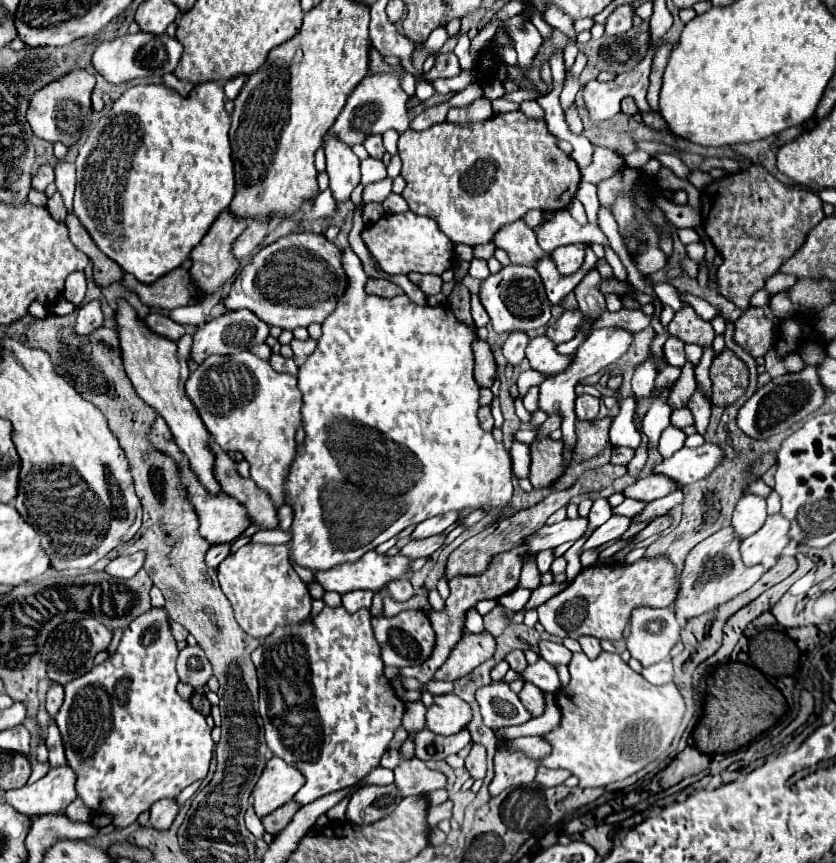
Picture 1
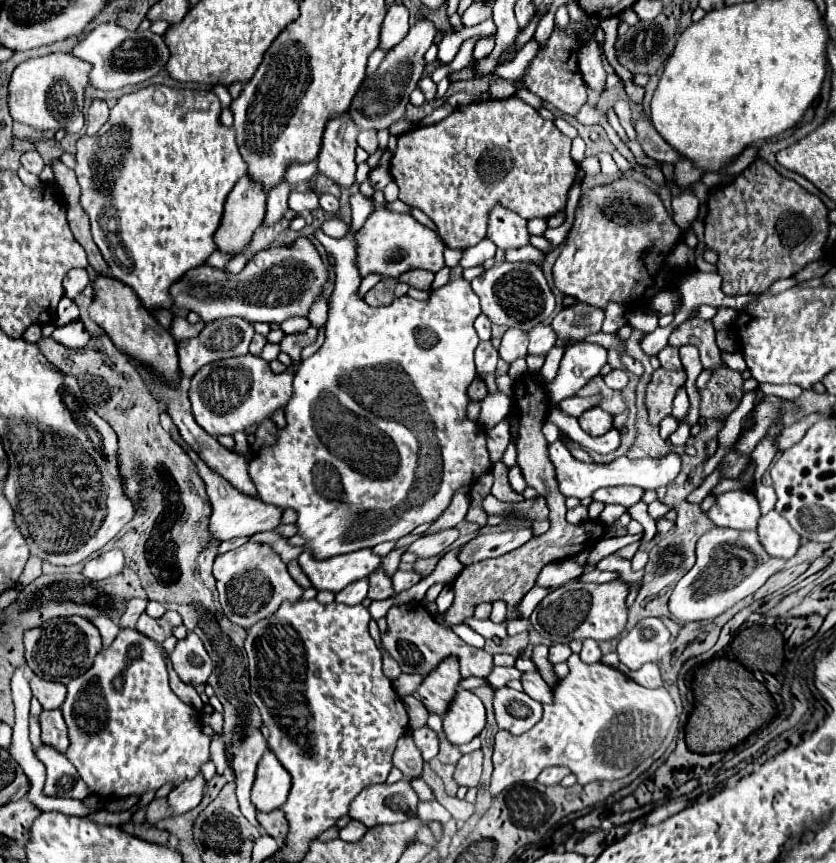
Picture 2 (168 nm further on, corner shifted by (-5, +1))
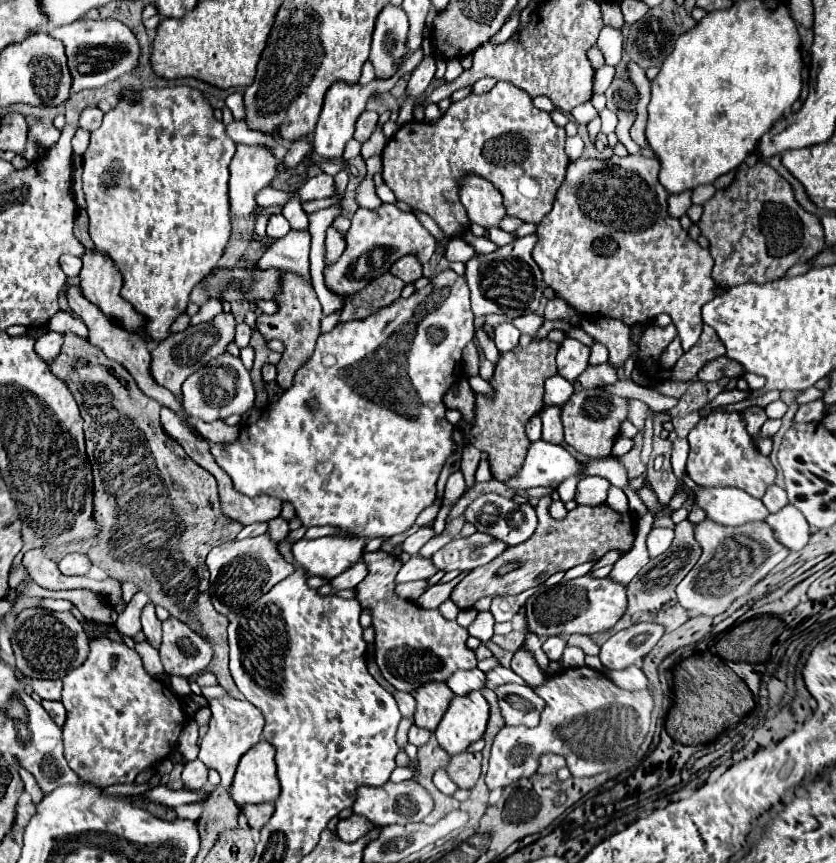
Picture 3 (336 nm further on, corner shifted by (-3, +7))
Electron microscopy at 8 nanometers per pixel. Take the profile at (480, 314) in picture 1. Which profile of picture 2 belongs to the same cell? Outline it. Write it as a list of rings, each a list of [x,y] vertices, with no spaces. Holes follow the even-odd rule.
[[[479,315],[475,321],[475,331],[479,335],[479,339],[489,339],[491,337],[491,321],[485,315]]]

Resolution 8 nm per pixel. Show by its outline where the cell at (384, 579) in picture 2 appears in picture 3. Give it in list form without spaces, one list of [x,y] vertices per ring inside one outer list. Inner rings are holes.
[[[371,551],[363,555],[369,569],[367,577],[357,585],[357,599],[361,607],[371,609],[375,627],[375,661],[389,683],[399,691],[415,691],[427,681],[449,679],[459,669],[477,667],[475,651],[467,647],[467,629],[457,621],[447,621],[437,609],[429,611],[409,599],[401,599],[393,589],[393,577],[401,569],[401,561],[385,551]]]

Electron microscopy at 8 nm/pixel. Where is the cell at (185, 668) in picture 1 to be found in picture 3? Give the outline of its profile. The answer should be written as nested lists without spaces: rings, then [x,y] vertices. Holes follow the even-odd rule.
[[[175,617],[163,621],[163,641],[159,645],[159,653],[167,675],[181,675],[187,679],[203,673],[213,657],[213,649],[207,639],[199,637]]]

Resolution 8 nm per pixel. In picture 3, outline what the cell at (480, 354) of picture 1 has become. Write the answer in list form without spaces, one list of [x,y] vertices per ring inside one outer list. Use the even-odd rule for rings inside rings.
[[[461,377],[461,381],[457,381],[457,385],[449,389],[449,393],[445,395],[445,405],[449,409],[459,409],[463,413],[465,423],[475,423],[475,391],[471,389],[465,377]]]

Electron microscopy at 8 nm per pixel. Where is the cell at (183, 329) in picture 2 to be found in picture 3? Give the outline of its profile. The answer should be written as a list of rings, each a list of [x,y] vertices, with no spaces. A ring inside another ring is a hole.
[[[209,299],[205,305],[201,305],[199,313],[191,317],[191,325],[207,323],[207,321],[211,321],[211,319],[213,319],[217,313],[221,313],[221,311],[223,311],[223,307],[219,305],[219,301],[213,301],[213,299]]]

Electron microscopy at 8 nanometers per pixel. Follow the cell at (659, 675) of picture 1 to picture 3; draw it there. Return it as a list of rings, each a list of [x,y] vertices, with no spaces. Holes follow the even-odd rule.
[[[631,665],[627,669],[621,669],[621,671],[613,671],[613,669],[605,671],[605,675],[611,677],[617,685],[621,685],[623,689],[629,689],[629,691],[637,691],[637,689],[647,689],[649,687],[649,681],[647,681],[645,673],[639,667],[635,667],[635,665]]]

